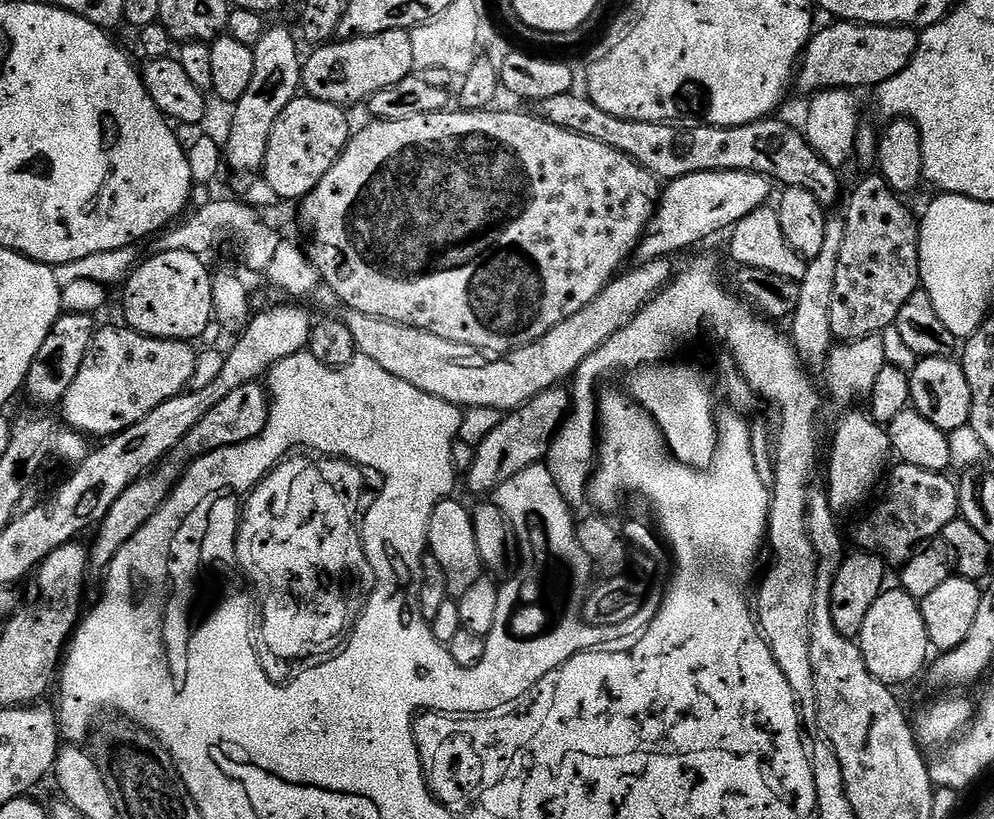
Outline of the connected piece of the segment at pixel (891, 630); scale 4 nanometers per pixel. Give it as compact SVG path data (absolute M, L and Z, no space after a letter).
M899 586L893 588L893 592L881 592L874 606L870 606L870 614L866 614L866 622L862 622L862 630L858 637L870 674L874 674L874 678L889 686L904 684L907 680L914 679L920 671L921 675L930 660L930 645L926 622L922 622L920 601L915 600Z

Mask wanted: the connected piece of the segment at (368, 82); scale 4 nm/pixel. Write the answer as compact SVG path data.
M406 28L386 30L366 38L353 40L335 39L319 45L307 53L302 64L302 88L305 93L322 102L349 106L363 105L378 90L402 82L402 78L413 75L414 45L410 42L411 31Z

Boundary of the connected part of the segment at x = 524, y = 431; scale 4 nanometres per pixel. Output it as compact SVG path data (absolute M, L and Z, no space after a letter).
M555 386L545 389L530 402L507 413L501 419L504 421L494 425L475 447L473 464L466 472L471 490L491 493L501 481L539 463L545 457L556 431L560 429L560 423L566 419L569 404L569 389Z

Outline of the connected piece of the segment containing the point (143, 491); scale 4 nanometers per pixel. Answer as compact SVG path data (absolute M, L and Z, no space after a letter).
M260 382L243 384L241 388L234 390L234 394L226 394L226 398L222 398L222 402L218 402L218 406L210 410L210 414L203 416L192 427L190 434L186 434L186 438L182 438L182 442L178 442L178 446L151 469L150 474L133 480L129 488L122 490L122 494L118 494L118 500L110 506L110 510L95 529L96 537L90 543L91 567L107 569L118 550L122 550L129 538L138 534L145 522L167 502L168 495L176 487L176 481L199 456L226 446L238 446L260 434L268 421L268 401L268 389Z

